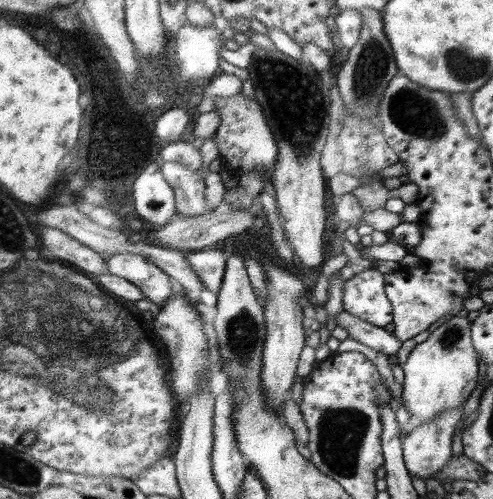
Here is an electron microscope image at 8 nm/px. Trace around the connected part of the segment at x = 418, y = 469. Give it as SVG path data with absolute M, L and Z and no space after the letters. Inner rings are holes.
M464 405L448 409L448 411L440 413L436 419L432 419L430 423L419 425L412 433L402 436L403 459L411 476L418 476L426 482L438 474L453 457L452 438L464 414Z

